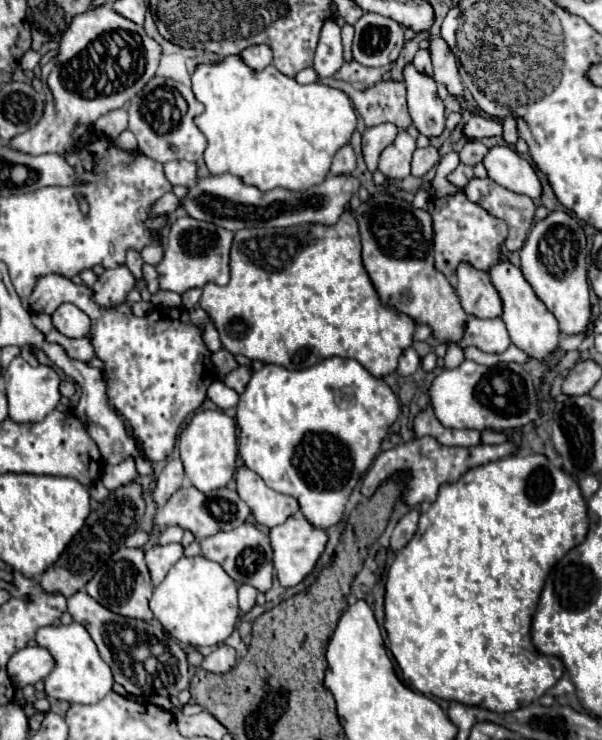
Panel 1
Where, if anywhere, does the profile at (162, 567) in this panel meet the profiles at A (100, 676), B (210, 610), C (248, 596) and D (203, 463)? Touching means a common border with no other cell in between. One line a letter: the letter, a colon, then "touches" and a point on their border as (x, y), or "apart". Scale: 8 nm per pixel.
A: apart
B: touches (168, 572)
C: apart
D: apart

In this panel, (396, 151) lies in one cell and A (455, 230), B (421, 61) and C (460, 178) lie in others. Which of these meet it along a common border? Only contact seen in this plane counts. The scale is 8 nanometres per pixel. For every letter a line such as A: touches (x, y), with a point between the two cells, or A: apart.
A: apart
B: apart
C: apart

